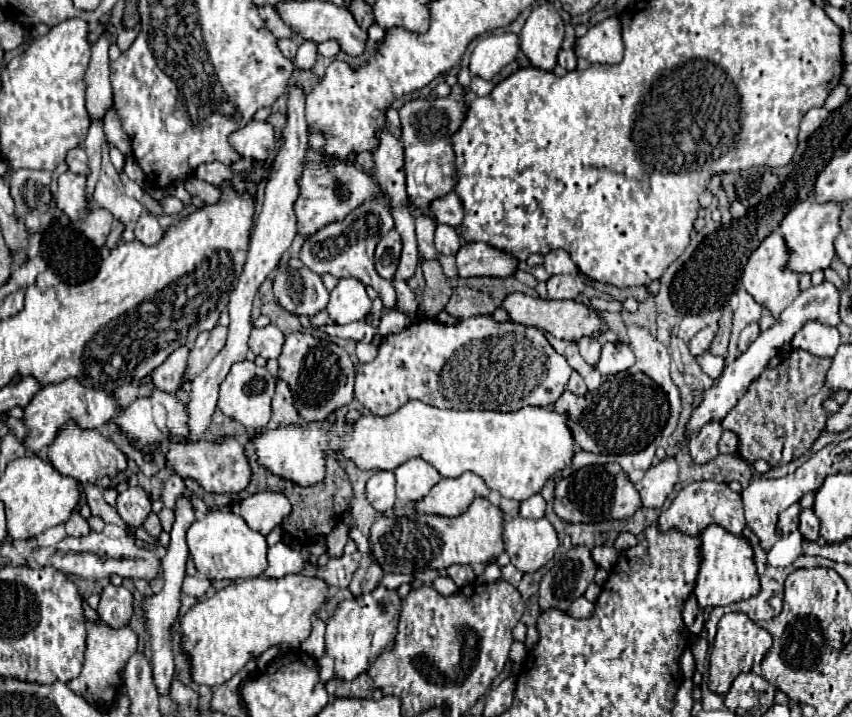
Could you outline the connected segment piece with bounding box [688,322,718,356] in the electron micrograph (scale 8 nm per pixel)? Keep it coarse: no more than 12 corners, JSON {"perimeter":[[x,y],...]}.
{"perimeter":[[712,322],[690,340],[690,354],[708,352],[718,324]]}

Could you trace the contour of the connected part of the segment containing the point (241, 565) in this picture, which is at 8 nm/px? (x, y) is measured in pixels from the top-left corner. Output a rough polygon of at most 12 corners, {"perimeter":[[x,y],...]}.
{"perimeter":[[234,512],[188,528],[196,570],[246,580],[268,566],[266,538]]}

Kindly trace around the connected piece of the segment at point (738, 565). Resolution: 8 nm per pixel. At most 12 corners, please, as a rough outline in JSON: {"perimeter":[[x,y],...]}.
{"perimeter":[[720,526],[700,532],[700,608],[760,592],[752,548]]}

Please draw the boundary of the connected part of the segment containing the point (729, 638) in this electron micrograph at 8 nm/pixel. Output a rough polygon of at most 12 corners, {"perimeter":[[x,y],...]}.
{"perimeter":[[726,614],[710,654],[708,688],[724,696],[760,665],[772,636],[746,614]]}

